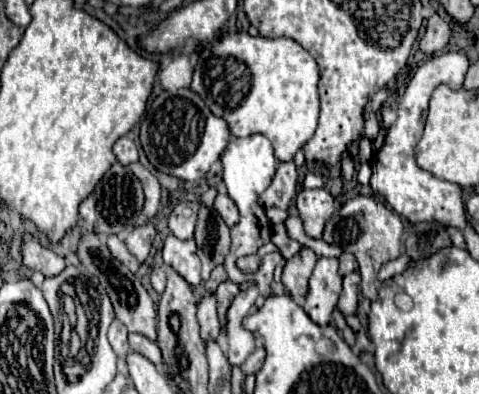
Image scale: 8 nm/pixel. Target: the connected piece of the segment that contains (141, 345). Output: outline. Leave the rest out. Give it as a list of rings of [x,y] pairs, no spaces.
[[[129,334],[129,344],[131,344],[131,350],[145,356],[147,360],[151,360],[155,366],[161,368],[161,350],[155,342],[151,342],[149,338],[141,336],[141,334]]]

